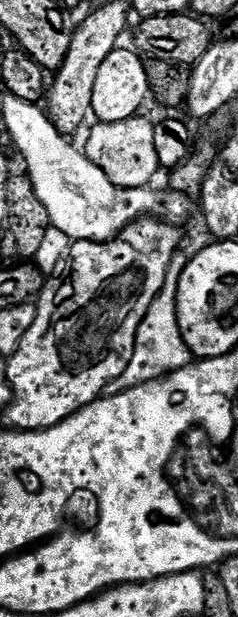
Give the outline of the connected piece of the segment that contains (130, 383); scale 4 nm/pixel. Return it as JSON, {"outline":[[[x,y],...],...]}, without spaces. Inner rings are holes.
{"outline":[[[184,255],[176,256],[170,263],[166,283],[154,299],[154,303],[150,303],[150,311],[146,311],[146,319],[142,319],[138,327],[134,355],[126,371],[122,371],[122,375],[110,387],[112,393],[122,393],[125,389],[133,389],[151,381],[158,381],[161,377],[169,377],[174,371],[185,369],[193,360],[192,352],[186,347],[186,339],[182,339],[182,331],[178,327],[178,307],[176,306],[178,283],[187,265],[188,257]]]}

